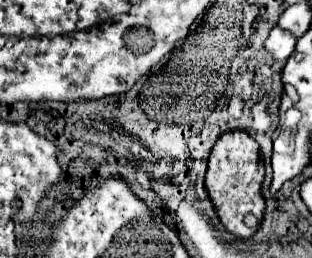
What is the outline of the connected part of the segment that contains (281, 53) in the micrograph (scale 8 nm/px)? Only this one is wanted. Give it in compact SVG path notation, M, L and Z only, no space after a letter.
M276 26L266 40L266 50L276 60L288 60L292 56L294 48L296 48L296 36L288 34L286 30L280 30L280 26Z

